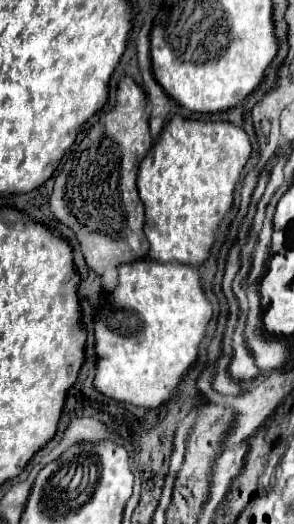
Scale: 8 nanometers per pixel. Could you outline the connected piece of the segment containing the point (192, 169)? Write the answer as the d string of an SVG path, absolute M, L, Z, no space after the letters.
M174 116L162 130L146 162L138 170L138 192L146 208L144 234L150 242L150 258L156 262L180 262L190 266L202 266L216 242L216 230L222 218L230 214L234 204L234 192L240 182L240 174L252 156L252 144L248 134L228 122L198 122Z

